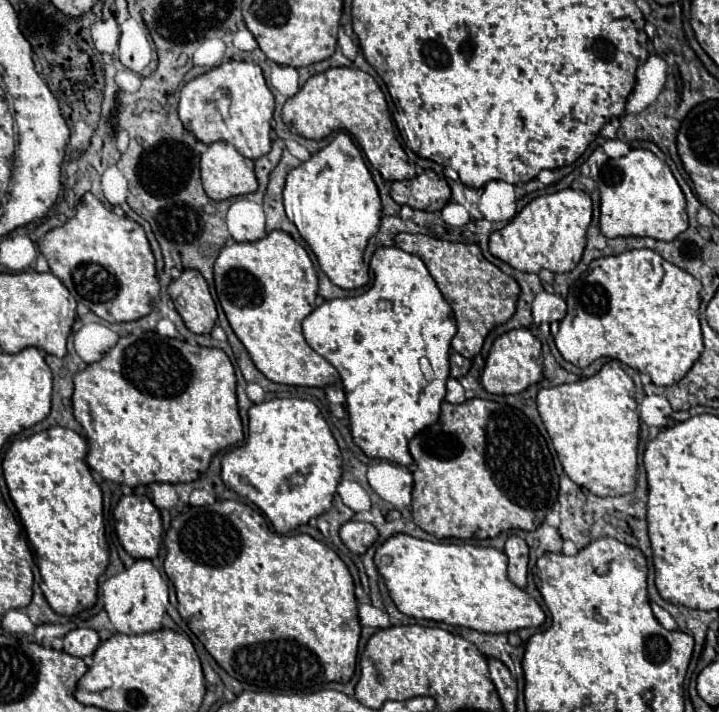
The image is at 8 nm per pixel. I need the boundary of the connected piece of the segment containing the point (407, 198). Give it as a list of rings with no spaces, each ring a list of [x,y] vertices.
[[[429,169],[415,179],[395,181],[391,187],[391,197],[399,205],[409,205],[413,209],[441,211],[451,197],[451,189],[445,179]]]

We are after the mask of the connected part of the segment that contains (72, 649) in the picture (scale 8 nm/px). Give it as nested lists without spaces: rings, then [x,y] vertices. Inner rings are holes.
[[[73,629],[63,637],[63,651],[73,657],[87,657],[93,655],[93,651],[99,645],[99,635],[93,629]]]

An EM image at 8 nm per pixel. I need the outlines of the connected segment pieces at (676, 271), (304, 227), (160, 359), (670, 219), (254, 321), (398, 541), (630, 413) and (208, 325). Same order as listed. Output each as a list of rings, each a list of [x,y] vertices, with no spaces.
[[[633,249],[619,255],[593,259],[589,269],[569,289],[567,315],[559,323],[558,333],[554,337],[555,345],[565,361],[581,369],[599,357],[613,357],[639,373],[649,375],[655,385],[675,385],[683,379],[683,375],[687,375],[703,351],[699,291],[699,279],[665,261],[651,249]]]
[[[337,133],[325,149],[287,175],[282,196],[287,217],[297,225],[331,283],[343,289],[363,287],[369,281],[363,254],[367,241],[379,231],[381,199],[355,141],[347,133]]]
[[[143,331],[139,335],[125,335],[125,337],[119,339],[119,343],[111,351],[107,351],[107,355],[103,355],[101,361],[91,363],[83,371],[75,373],[73,383],[75,383],[73,413],[75,413],[75,419],[83,425],[85,437],[87,437],[87,443],[89,443],[89,453],[85,457],[85,463],[87,463],[89,469],[97,471],[107,481],[113,481],[113,483],[119,483],[119,485],[129,485],[129,487],[149,485],[149,483],[155,483],[155,481],[157,483],[189,483],[189,481],[195,481],[201,473],[207,471],[215,453],[243,441],[243,425],[241,425],[241,419],[239,419],[237,397],[235,397],[235,369],[233,369],[229,357],[221,349],[189,345],[181,339],[161,337],[155,331]]]
[[[631,149],[625,157],[609,159],[601,167],[601,233],[607,237],[653,237],[659,241],[673,241],[679,233],[687,229],[687,213],[685,213],[685,195],[681,187],[677,185],[677,179],[673,177],[671,169],[665,161],[661,161],[657,155],[653,155],[647,149]]]
[[[271,231],[259,241],[227,243],[215,261],[215,291],[233,333],[251,355],[255,367],[259,367],[259,371],[263,371],[269,381],[299,387],[327,387],[339,383],[339,373],[335,367],[319,353],[315,353],[301,333],[301,321],[315,309],[317,273],[305,247],[297,243],[289,233]]]
[[[399,533],[377,547],[373,559],[381,577],[385,579],[393,603],[409,617],[461,625],[483,633],[511,633],[523,627],[539,627],[545,621],[545,613],[537,601],[509,581],[507,555],[495,547],[479,547],[471,543],[433,543]]]
[[[605,363],[599,373],[575,383],[539,389],[537,409],[571,481],[599,497],[625,495],[635,489],[639,415],[635,385],[619,363]]]
[[[183,271],[181,277],[169,285],[169,295],[189,331],[211,333],[217,321],[217,309],[207,281],[199,271]]]

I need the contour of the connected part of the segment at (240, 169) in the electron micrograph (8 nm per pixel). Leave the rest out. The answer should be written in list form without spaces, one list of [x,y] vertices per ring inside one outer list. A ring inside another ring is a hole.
[[[215,141],[199,161],[205,193],[219,201],[237,195],[249,195],[257,189],[253,167],[227,141]]]

